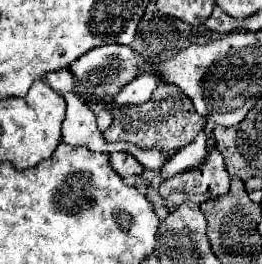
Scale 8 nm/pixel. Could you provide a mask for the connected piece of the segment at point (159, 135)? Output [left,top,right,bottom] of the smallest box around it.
[103,83,205,155]

